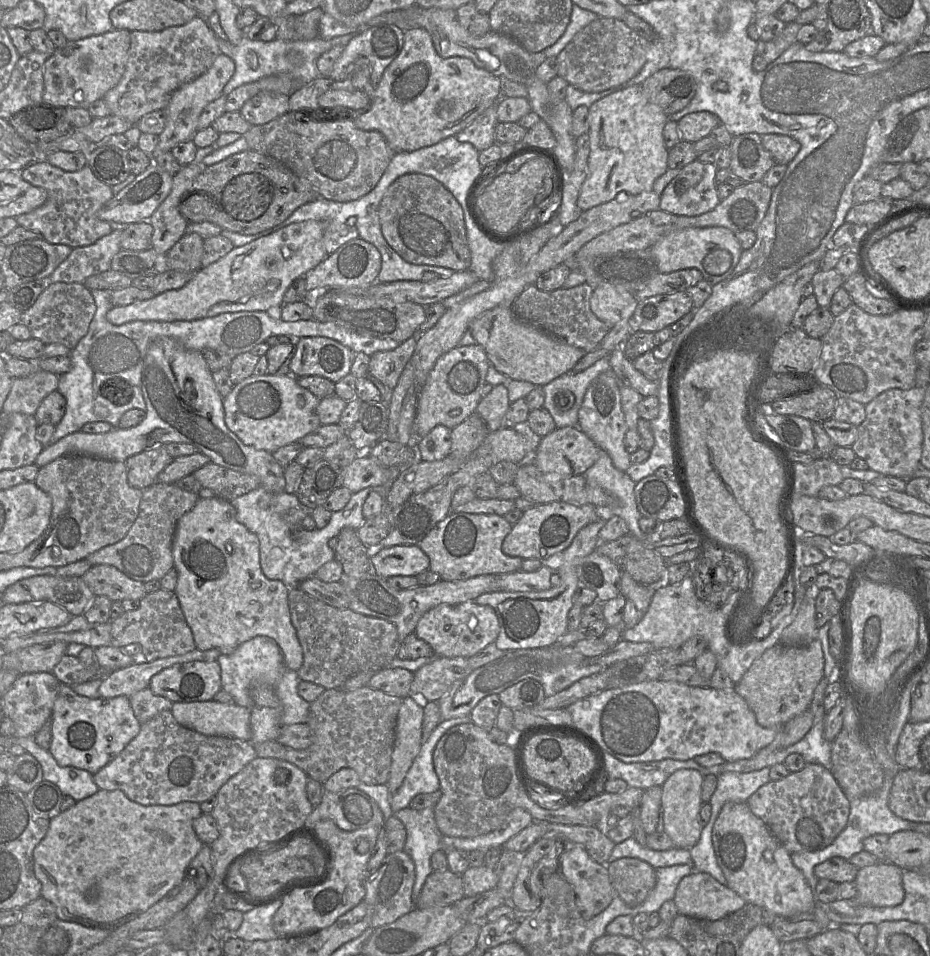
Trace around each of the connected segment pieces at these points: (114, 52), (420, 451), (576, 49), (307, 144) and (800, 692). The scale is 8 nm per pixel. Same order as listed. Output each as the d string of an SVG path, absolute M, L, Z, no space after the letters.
M113 29L101 35L69 40L49 55L44 64L43 102L56 107L88 108L121 80L129 58L131 32Z
M443 425L435 426L428 434L415 440L418 460L440 461L450 454L451 429Z
M597 18L578 32L559 53L558 76L581 91L602 92L636 76L646 62L647 51L648 41L622 20Z
M331 108L288 111L268 123L251 125L241 136L245 137L249 149L280 161L301 180L306 181L318 193L318 198L341 203L355 201L377 186L395 153L381 133L360 130L351 119L333 122L321 120L330 110Z
M818 638L801 646L777 644L753 662L742 679L735 684L735 691L747 702L760 726L781 729L792 718L810 708L814 690L824 675L824 665L824 653Z

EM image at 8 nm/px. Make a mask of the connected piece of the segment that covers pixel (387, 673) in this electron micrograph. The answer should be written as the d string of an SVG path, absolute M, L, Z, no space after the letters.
M383 668L376 671L369 680L367 687L401 699L410 696L410 688L414 674L401 668Z

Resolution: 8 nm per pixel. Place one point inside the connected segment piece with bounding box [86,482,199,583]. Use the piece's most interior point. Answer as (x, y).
(145, 553)

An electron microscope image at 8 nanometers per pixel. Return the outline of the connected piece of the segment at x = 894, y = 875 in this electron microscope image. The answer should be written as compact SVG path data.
M880 862L858 869L856 878L856 901L872 907L900 905L905 896L902 869L891 862Z

